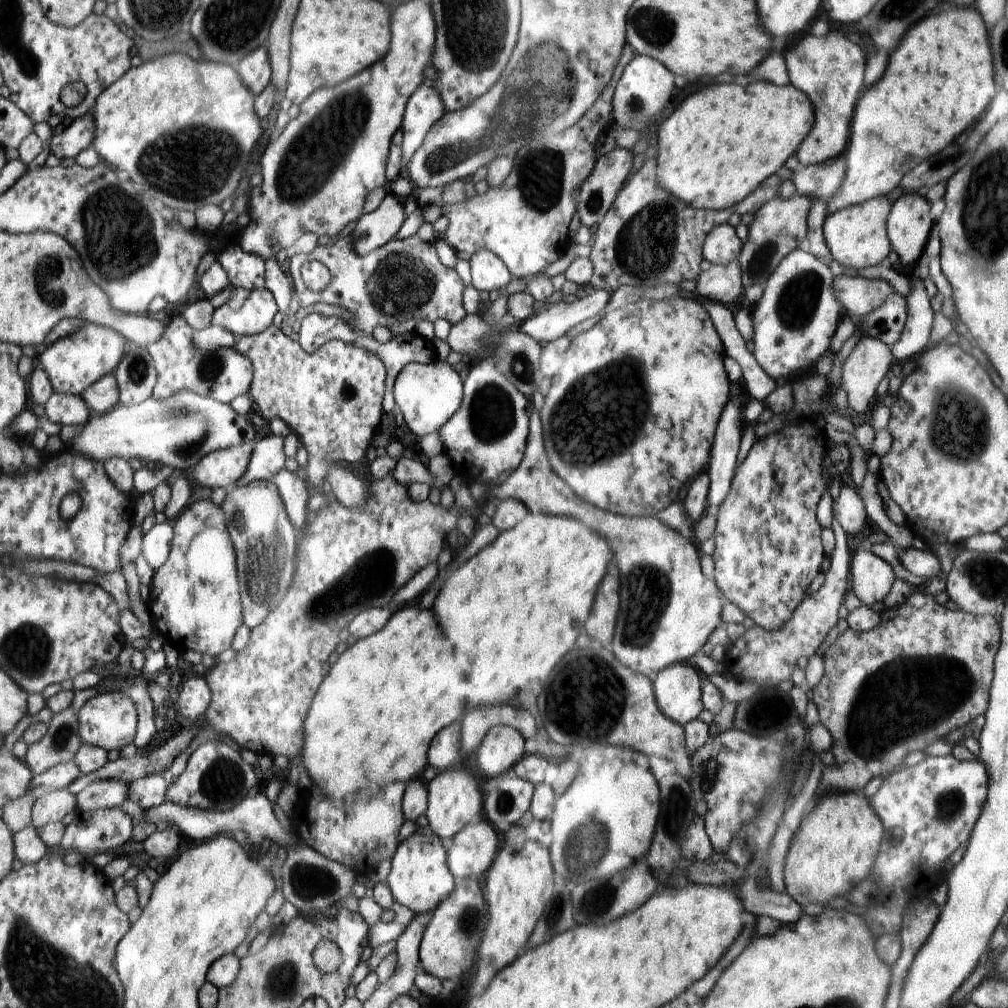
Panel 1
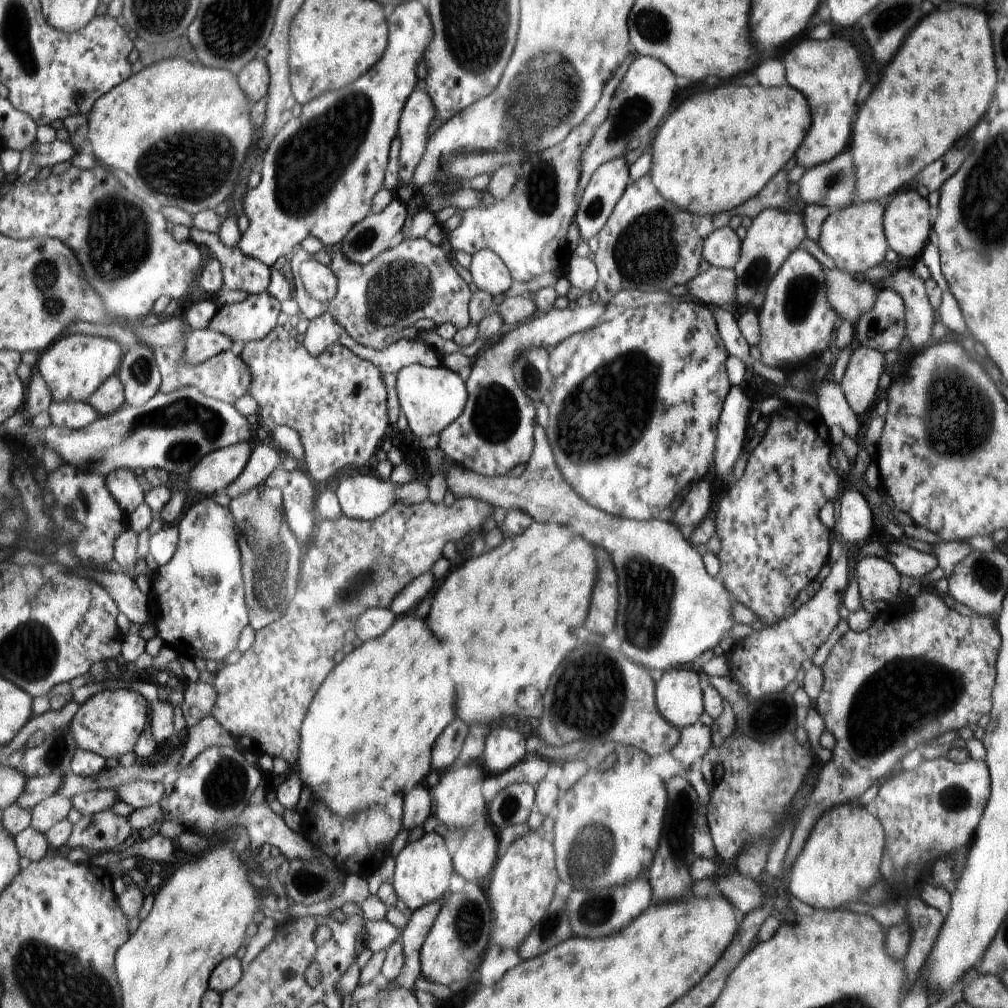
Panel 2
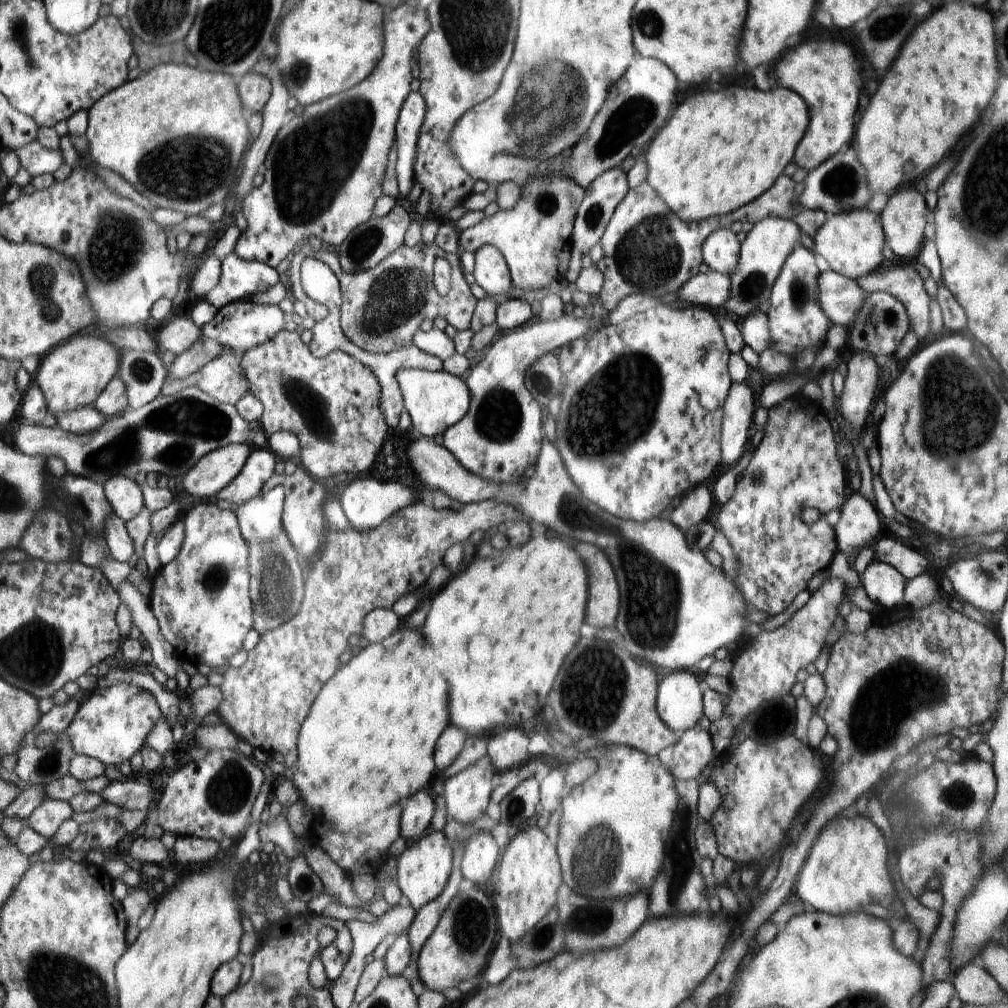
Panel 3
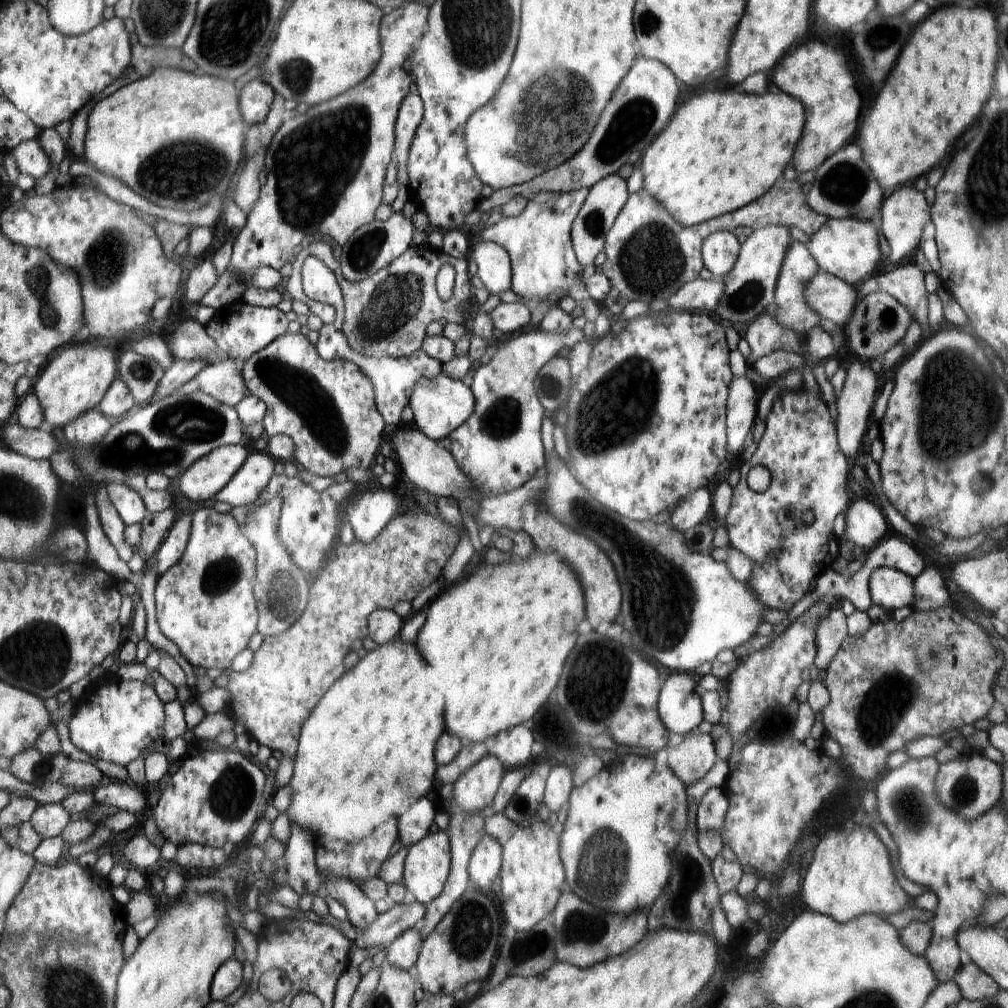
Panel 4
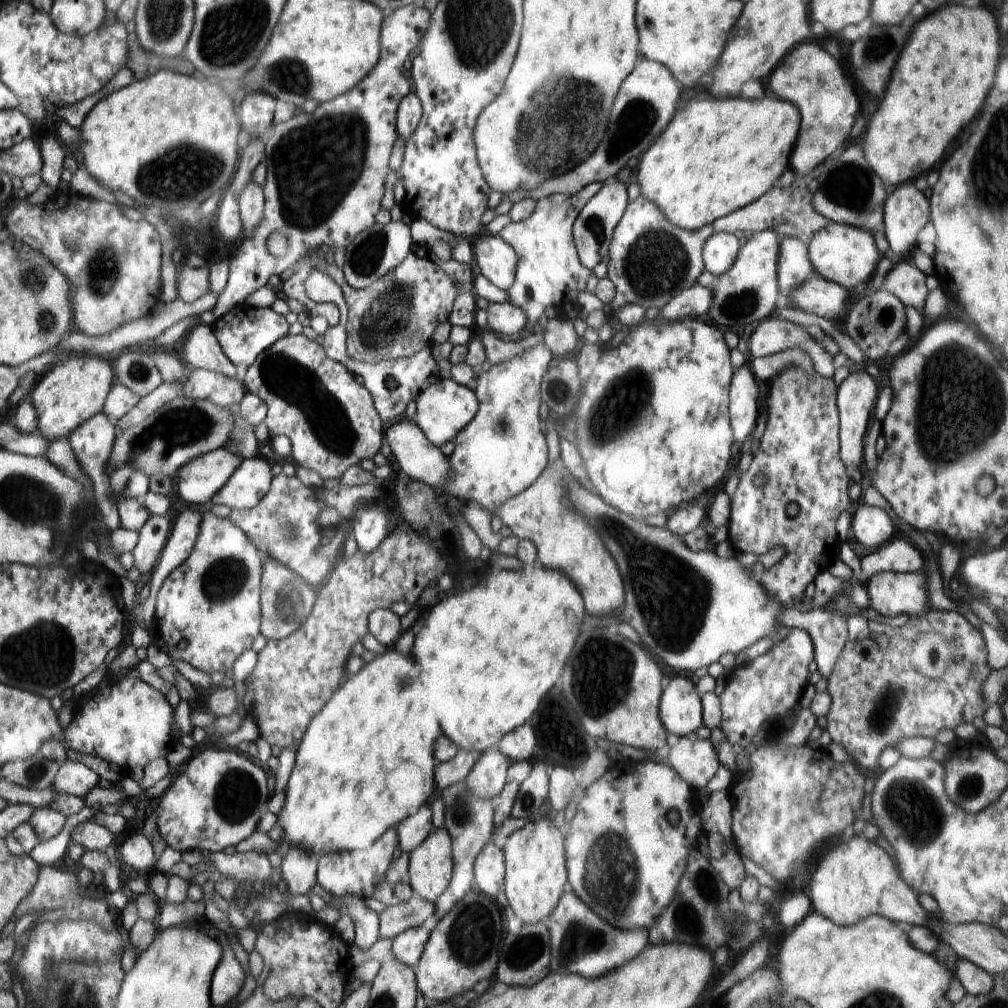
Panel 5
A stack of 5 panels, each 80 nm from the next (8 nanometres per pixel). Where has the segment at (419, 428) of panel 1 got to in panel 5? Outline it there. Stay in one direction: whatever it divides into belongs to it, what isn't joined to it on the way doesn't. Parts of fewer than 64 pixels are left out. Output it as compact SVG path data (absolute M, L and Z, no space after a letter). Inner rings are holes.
M444 378L423 390L421 396L416 399L416 404L415 422L425 431L429 441L437 447L453 441L454 437L458 436L476 418L480 410L480 400L477 398L476 392L459 385L456 381Z

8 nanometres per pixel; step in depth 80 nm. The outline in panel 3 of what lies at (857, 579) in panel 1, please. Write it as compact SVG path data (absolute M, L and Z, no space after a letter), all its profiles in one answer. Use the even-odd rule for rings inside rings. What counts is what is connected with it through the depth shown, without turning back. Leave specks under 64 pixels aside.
M872 561L860 574L860 582L867 596L875 605L892 609L904 604L905 577L893 566Z

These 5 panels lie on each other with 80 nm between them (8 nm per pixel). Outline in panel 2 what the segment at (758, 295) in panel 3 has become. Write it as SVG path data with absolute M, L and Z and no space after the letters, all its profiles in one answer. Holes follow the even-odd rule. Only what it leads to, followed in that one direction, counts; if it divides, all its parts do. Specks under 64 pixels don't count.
M764 209L752 220L747 229L746 237L742 241L740 260L734 266L737 287L735 288L735 305L744 309L751 306L750 300L758 294L765 294L767 286L780 270L782 263L796 250L806 238L803 218L798 213L780 212L780 209Z

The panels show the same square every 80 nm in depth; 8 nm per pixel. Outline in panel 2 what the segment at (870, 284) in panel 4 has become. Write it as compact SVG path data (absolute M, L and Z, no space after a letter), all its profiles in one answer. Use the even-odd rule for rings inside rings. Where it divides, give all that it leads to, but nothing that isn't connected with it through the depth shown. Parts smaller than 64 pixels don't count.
M902 268L891 272L885 285L878 282L876 286L886 287L902 297L905 304L905 336L910 340L910 355L914 348L921 350L932 338L934 312L925 291L925 282L914 270Z

